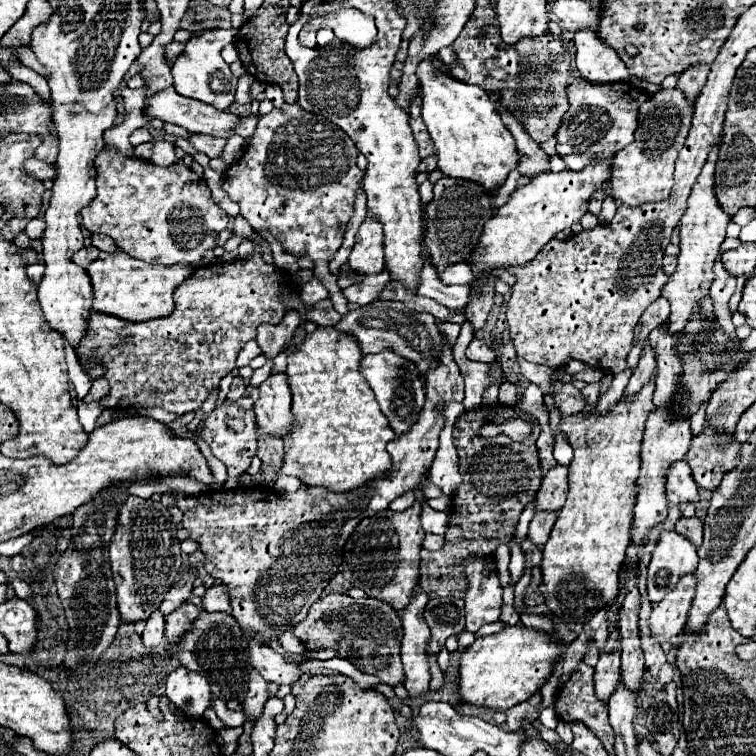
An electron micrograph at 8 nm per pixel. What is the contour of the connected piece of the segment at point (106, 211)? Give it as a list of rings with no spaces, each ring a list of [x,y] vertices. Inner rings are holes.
[[[103,149],[95,159],[97,169],[97,197],[85,211],[81,211],[81,225],[91,233],[109,235],[119,249],[141,261],[157,261],[163,265],[193,263],[217,245],[219,233],[227,227],[229,217],[215,205],[209,187],[185,165],[159,167],[137,157],[123,157],[115,151]]]

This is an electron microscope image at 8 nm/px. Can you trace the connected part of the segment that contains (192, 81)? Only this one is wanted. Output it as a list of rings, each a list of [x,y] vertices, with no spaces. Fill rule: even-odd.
[[[205,29],[201,33],[191,35],[191,39],[185,43],[183,53],[175,59],[171,73],[175,79],[175,89],[185,95],[199,99],[203,103],[209,103],[217,109],[227,109],[235,99],[235,87],[237,77],[233,77],[229,65],[221,57],[221,49],[233,41],[237,35],[237,29]]]

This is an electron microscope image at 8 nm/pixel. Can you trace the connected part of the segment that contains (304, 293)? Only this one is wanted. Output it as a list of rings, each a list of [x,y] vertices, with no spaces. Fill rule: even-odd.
[[[311,279],[309,283],[305,283],[305,285],[301,287],[299,297],[301,297],[301,301],[303,301],[307,307],[311,307],[311,305],[315,305],[317,301],[327,299],[327,297],[329,297],[329,291],[327,291],[319,281]]]

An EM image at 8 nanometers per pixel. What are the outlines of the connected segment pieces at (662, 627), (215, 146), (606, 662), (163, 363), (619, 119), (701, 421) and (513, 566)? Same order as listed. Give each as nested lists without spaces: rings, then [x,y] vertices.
[[[685,575],[677,583],[677,587],[673,587],[673,591],[669,591],[669,595],[665,595],[665,599],[653,607],[649,627],[657,643],[667,643],[671,641],[671,637],[679,635],[685,629],[685,619],[693,603],[695,589],[697,589],[697,577]]]
[[[189,133],[189,137],[187,137],[187,141],[197,149],[197,151],[201,151],[201,153],[205,153],[207,157],[219,157],[221,155],[221,151],[223,151],[223,147],[225,147],[225,139],[213,139],[213,137],[209,137],[209,135],[191,135]]]
[[[615,649],[611,653],[599,653],[599,663],[595,667],[595,693],[601,701],[607,703],[609,695],[615,691],[619,675],[619,651]]]
[[[255,243],[249,258],[238,259],[231,263],[210,264],[193,271],[177,289],[175,289],[175,309],[169,317],[149,319],[141,323],[129,323],[125,319],[117,319],[115,315],[105,315],[91,311],[87,319],[87,331],[77,345],[77,357],[81,369],[89,367],[89,363],[101,363],[105,367],[105,379],[109,381],[109,395],[101,399],[105,409],[121,411],[135,407],[161,407],[169,413],[183,415],[187,411],[195,411],[207,399],[213,387],[219,387],[223,375],[227,375],[235,367],[235,359],[243,345],[249,339],[255,339],[255,331],[261,323],[279,323],[283,313],[291,307],[291,299],[281,301],[281,295],[287,293],[287,283],[279,267],[267,265],[261,255],[261,246]]]
[[[577,77],[567,87],[569,111],[561,121],[557,131],[557,153],[563,157],[571,171],[583,169],[593,155],[601,155],[609,159],[621,147],[633,143],[633,135],[637,129],[637,111],[649,93],[637,89],[631,83],[585,83],[585,79]]]
[[[703,401],[701,407],[699,407],[699,411],[691,417],[691,433],[693,435],[697,435],[701,431],[701,427],[705,425],[705,407],[707,407],[707,401]]]
[[[517,537],[509,539],[509,549],[511,549],[511,563],[509,563],[509,573],[511,573],[511,581],[517,583],[519,577],[523,575],[525,569],[525,553],[521,549],[521,543],[517,541]]]

